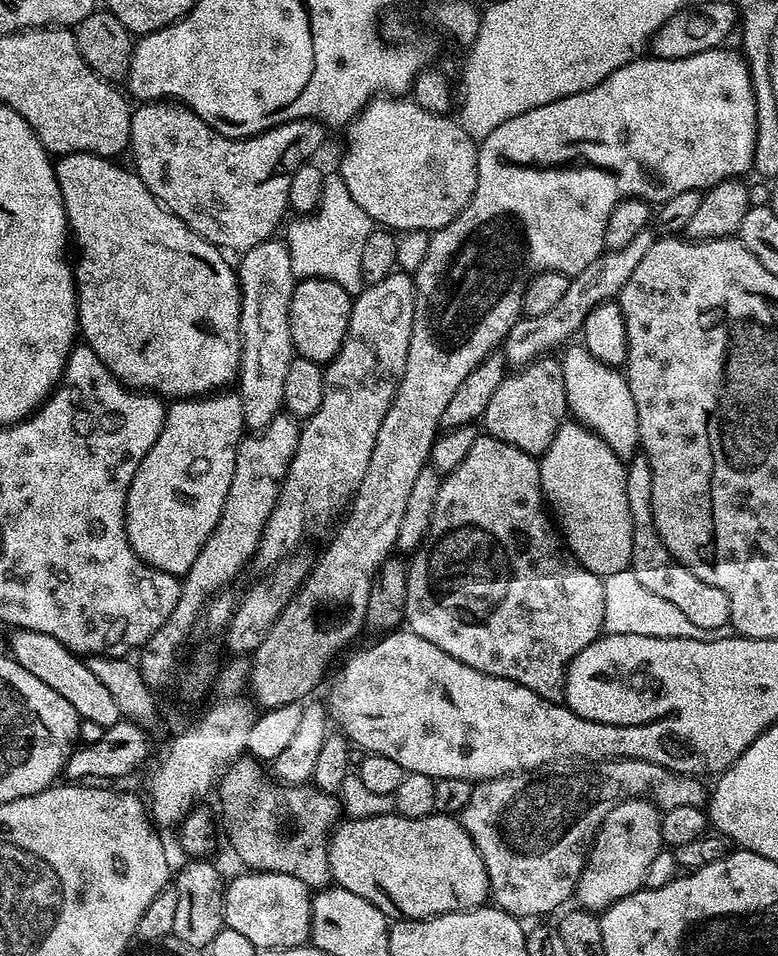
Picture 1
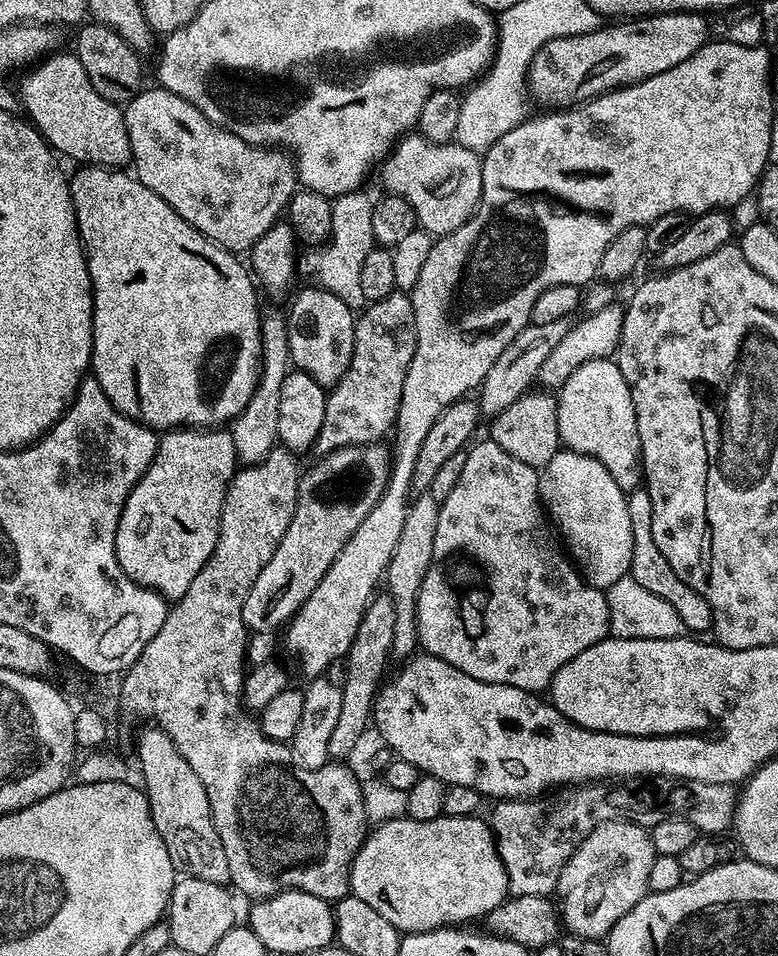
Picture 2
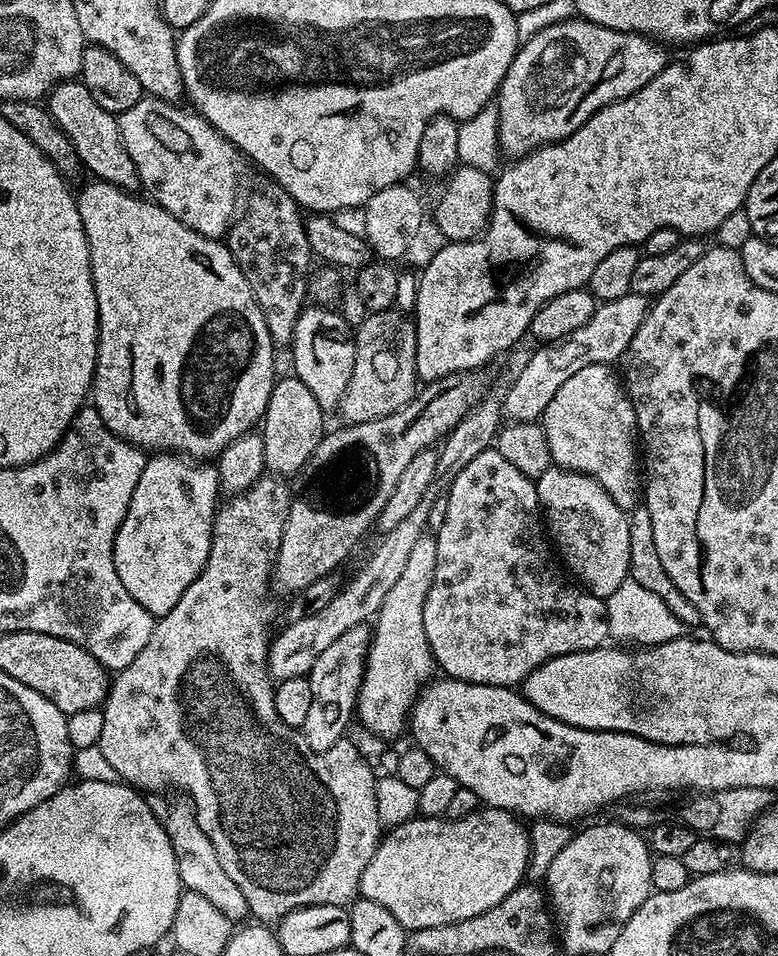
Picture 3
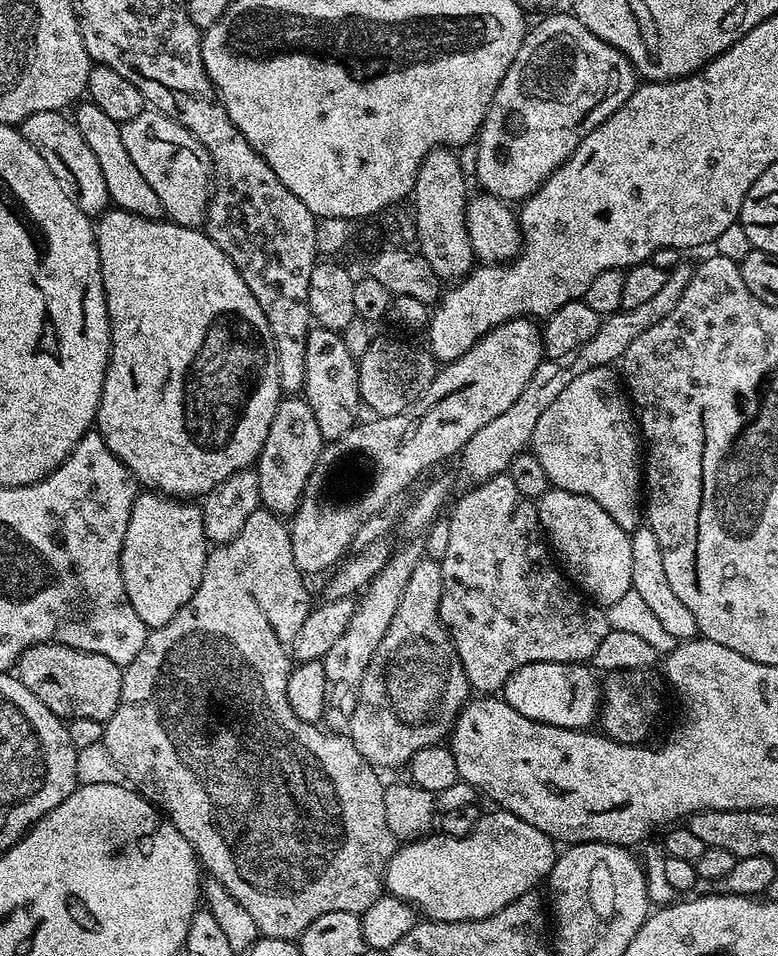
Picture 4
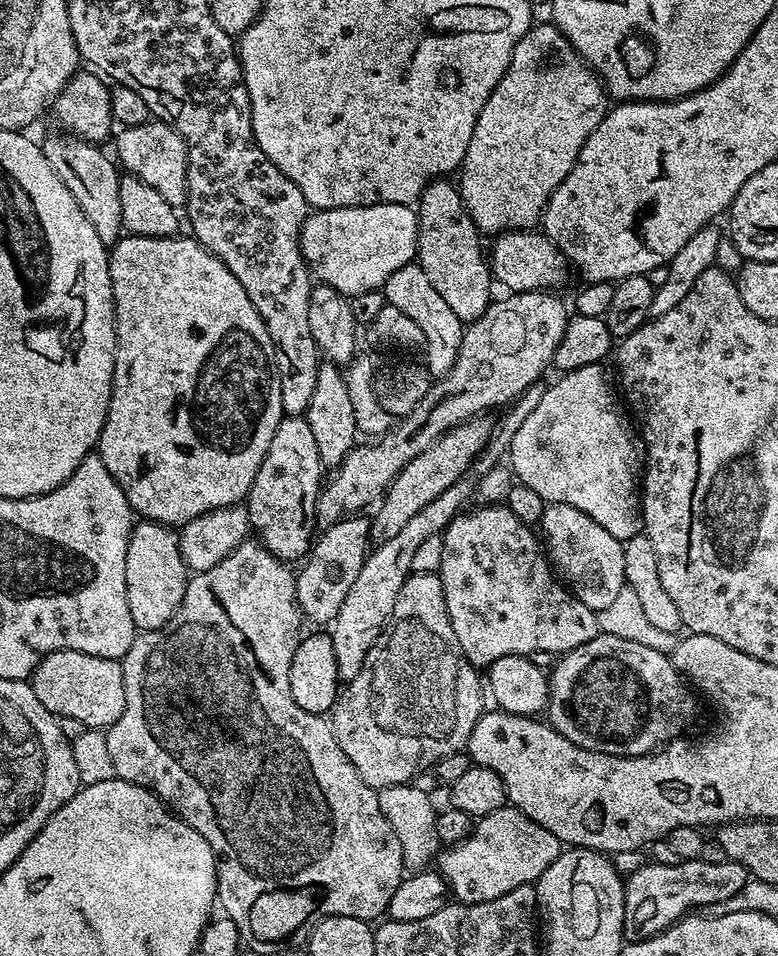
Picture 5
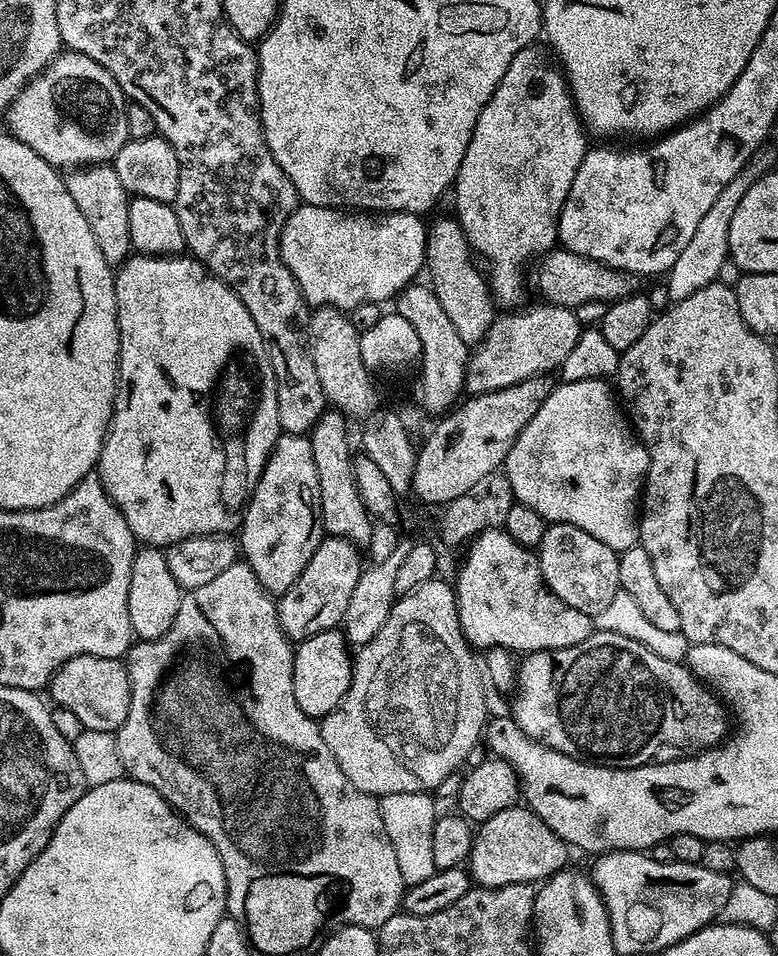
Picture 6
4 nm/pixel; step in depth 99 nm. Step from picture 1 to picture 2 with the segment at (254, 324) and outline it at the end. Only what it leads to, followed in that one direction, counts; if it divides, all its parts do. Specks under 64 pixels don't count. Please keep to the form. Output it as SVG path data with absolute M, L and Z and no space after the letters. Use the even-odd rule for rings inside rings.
M265 315L260 322L260 377L250 400L230 424L236 458L241 465L258 462L277 443L278 398L281 397L282 378L286 378L290 370L291 358L287 319L283 315Z

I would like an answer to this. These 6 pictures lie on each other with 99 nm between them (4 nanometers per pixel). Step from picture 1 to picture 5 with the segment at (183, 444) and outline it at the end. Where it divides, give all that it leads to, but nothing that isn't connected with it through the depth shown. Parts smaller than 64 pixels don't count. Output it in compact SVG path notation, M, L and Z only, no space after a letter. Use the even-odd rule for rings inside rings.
M140 522L133 527L132 537L126 550L126 602L130 602L130 618L134 618L140 632L165 628L178 610L186 594L190 579L188 567L180 553L180 537L171 527L151 522Z

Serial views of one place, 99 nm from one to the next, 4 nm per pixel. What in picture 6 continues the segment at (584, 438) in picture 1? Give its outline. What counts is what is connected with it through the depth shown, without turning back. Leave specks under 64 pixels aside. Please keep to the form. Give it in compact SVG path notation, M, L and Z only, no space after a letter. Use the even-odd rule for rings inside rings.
M549 523L538 555L544 584L551 592L558 594L566 606L574 606L574 610L582 610L594 618L606 610L610 598L614 598L614 594L620 591L618 553L606 546L606 542L598 542L594 534L586 534L586 530L578 526Z

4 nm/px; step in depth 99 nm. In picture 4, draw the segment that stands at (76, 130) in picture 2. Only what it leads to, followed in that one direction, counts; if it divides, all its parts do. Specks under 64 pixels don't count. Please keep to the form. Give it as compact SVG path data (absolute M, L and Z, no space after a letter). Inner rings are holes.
M80 102L75 105L74 119L78 130L82 130L82 138L86 138L90 150L94 150L94 158L98 158L98 166L102 166L102 176L106 178L109 201L119 211L129 212L147 220L161 219L164 216L162 202L158 202L158 194L154 194L154 189L146 183L146 178L142 178L138 166L134 166L126 145L122 143L120 125L114 122L114 118L108 117L103 110L98 110L96 104Z

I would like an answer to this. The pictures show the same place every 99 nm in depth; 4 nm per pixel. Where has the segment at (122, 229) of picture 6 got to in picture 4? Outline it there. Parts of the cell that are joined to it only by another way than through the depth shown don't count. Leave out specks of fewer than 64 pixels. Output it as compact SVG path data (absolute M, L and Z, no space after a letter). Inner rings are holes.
M38 110L30 114L18 125L22 138L42 154L46 166L54 173L54 178L70 194L70 198L89 216L96 218L109 207L106 178L102 176L102 166L98 166L98 158L94 158L94 150L90 150L86 138L82 138L82 130L78 130L75 119L63 111Z

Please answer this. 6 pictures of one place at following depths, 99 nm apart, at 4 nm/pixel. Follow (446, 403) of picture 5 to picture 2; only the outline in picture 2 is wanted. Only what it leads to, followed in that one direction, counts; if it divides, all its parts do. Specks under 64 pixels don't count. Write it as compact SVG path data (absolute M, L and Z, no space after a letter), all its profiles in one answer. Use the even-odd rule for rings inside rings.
M380 442L371 444L351 444L342 446L333 452L325 452L307 469L303 469L296 495L294 514L290 518L290 526L286 526L286 534L282 534L282 542L274 550L270 562L262 566L258 578L247 585L243 600L240 601L240 617L245 629L252 632L272 632L276 627L287 625L295 616L296 611L314 594L314 586L322 582L322 574L330 570L334 558L346 546L350 534L358 530L362 524L362 518L371 510L374 502L380 500L384 492L384 485L388 482L388 470L390 467L390 452L383 448Z

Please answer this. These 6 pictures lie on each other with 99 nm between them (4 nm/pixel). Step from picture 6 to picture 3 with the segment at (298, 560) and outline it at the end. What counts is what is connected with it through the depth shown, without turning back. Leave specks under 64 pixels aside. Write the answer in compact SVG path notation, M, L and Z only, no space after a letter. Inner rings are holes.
M295 374L287 375L277 379L262 417L265 469L284 478L299 474L304 469L304 464L320 445L320 439L326 435L326 413L318 406L318 398L310 394L310 389Z

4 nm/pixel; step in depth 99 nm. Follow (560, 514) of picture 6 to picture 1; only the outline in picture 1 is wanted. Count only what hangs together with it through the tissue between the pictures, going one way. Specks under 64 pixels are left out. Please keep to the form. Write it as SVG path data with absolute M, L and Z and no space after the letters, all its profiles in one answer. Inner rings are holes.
M565 347L564 356L559 357L571 419L601 436L610 446L610 450L614 450L614 454L618 454L621 460L627 462L637 455L640 448L638 410L634 406L634 394L630 394L628 378L613 365L598 362L587 348L572 347Z

